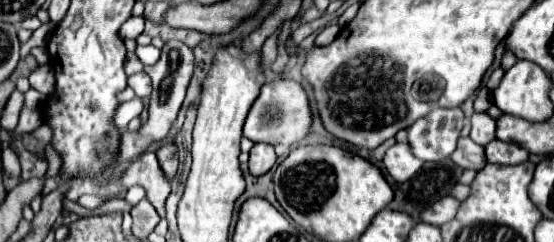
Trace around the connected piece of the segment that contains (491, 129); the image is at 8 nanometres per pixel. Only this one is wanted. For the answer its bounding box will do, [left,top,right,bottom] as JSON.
[471,112,495,146]

